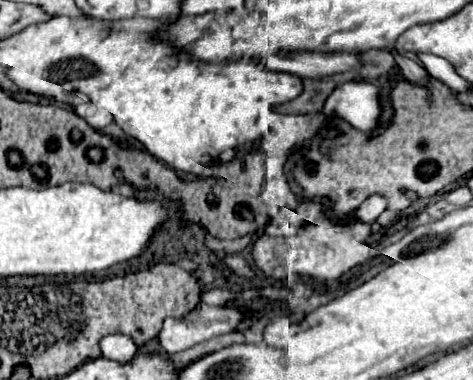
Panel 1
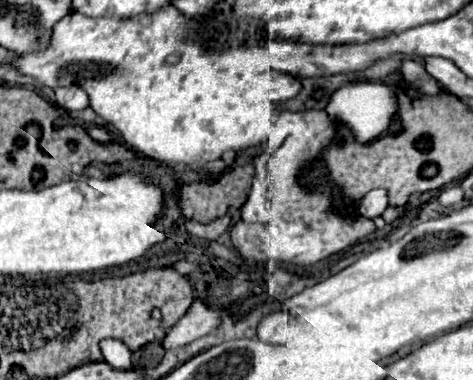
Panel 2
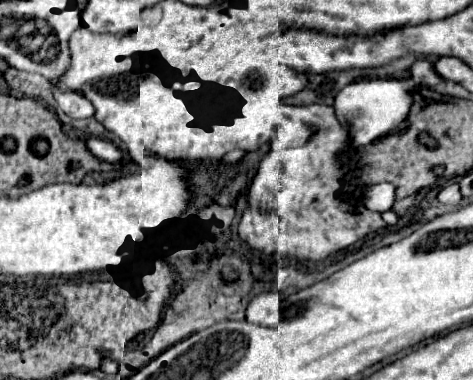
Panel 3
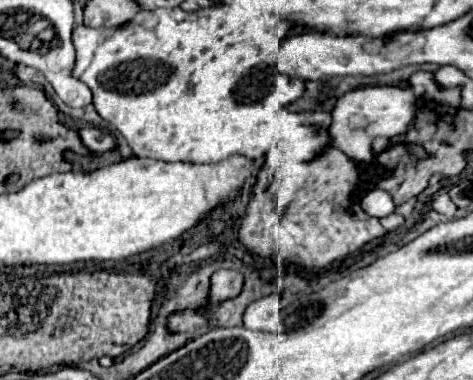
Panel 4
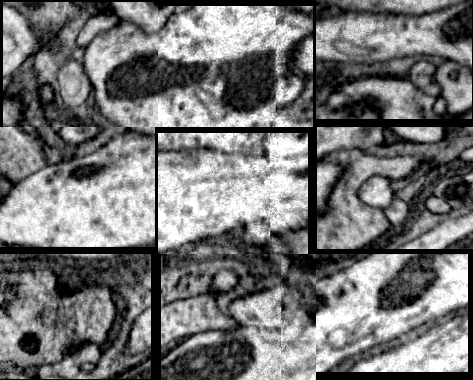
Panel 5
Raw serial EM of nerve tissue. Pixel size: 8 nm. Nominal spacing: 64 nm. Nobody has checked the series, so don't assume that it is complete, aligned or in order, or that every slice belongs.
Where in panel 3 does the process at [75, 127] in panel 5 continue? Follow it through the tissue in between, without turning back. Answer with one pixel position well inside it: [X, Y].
[103, 150]

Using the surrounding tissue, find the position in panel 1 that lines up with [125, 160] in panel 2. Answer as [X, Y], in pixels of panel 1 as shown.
[144, 170]

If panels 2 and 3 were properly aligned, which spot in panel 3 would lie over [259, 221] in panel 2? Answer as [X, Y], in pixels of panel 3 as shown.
[268, 217]

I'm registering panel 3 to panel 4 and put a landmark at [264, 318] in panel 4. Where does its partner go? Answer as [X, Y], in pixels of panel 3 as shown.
[264, 309]

